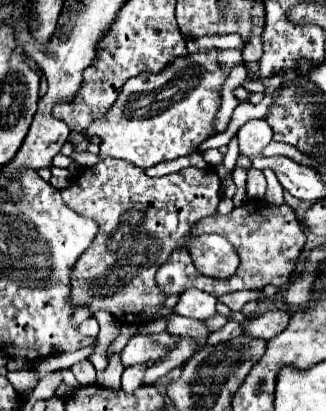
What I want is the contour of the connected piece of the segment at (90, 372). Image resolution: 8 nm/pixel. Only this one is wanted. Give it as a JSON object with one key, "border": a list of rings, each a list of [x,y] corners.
{"border":[[[88,359],[73,365],[71,371],[82,385],[92,385],[96,382],[96,370]]]}

